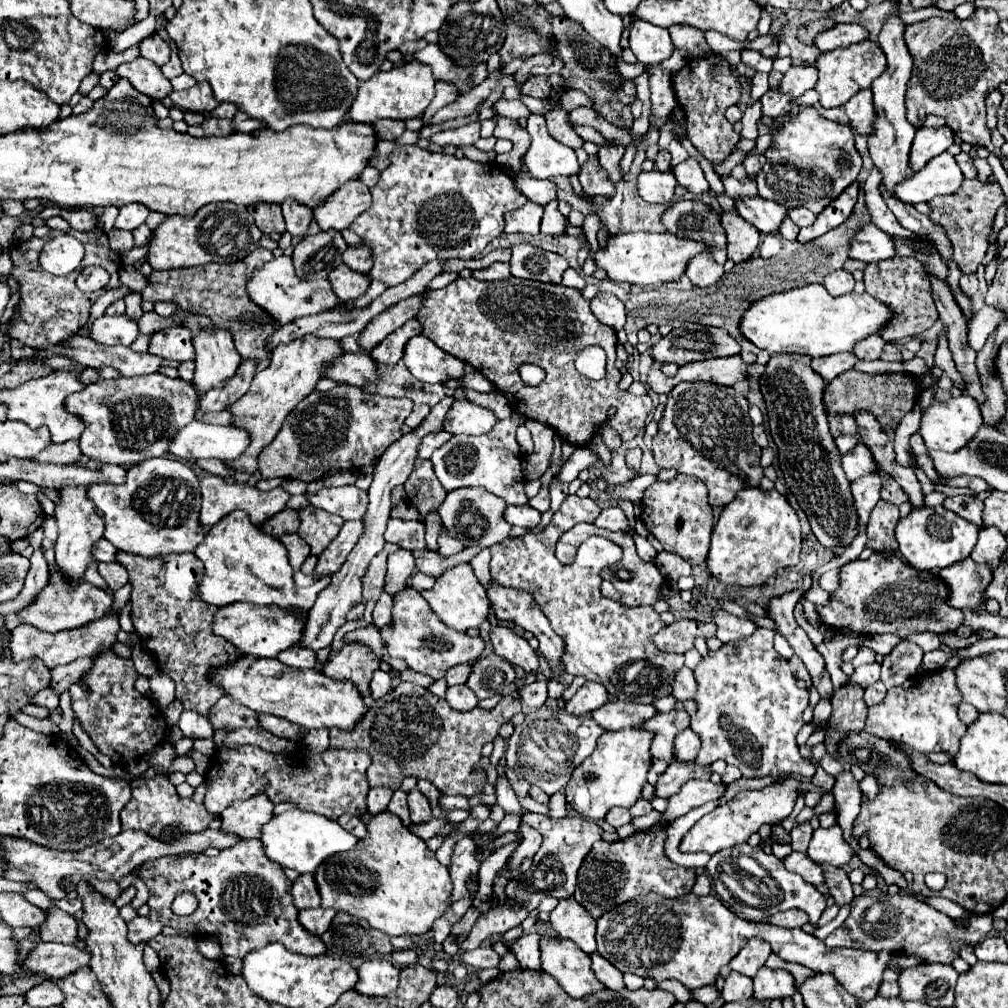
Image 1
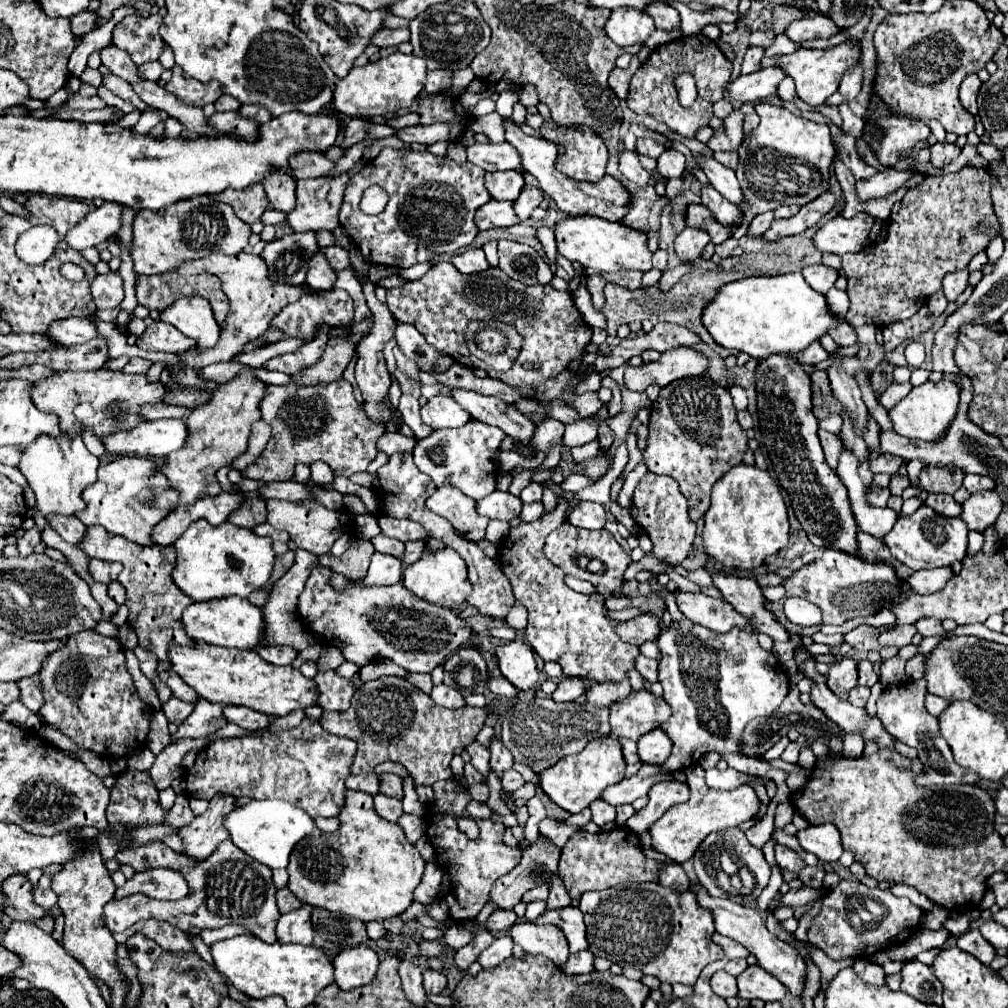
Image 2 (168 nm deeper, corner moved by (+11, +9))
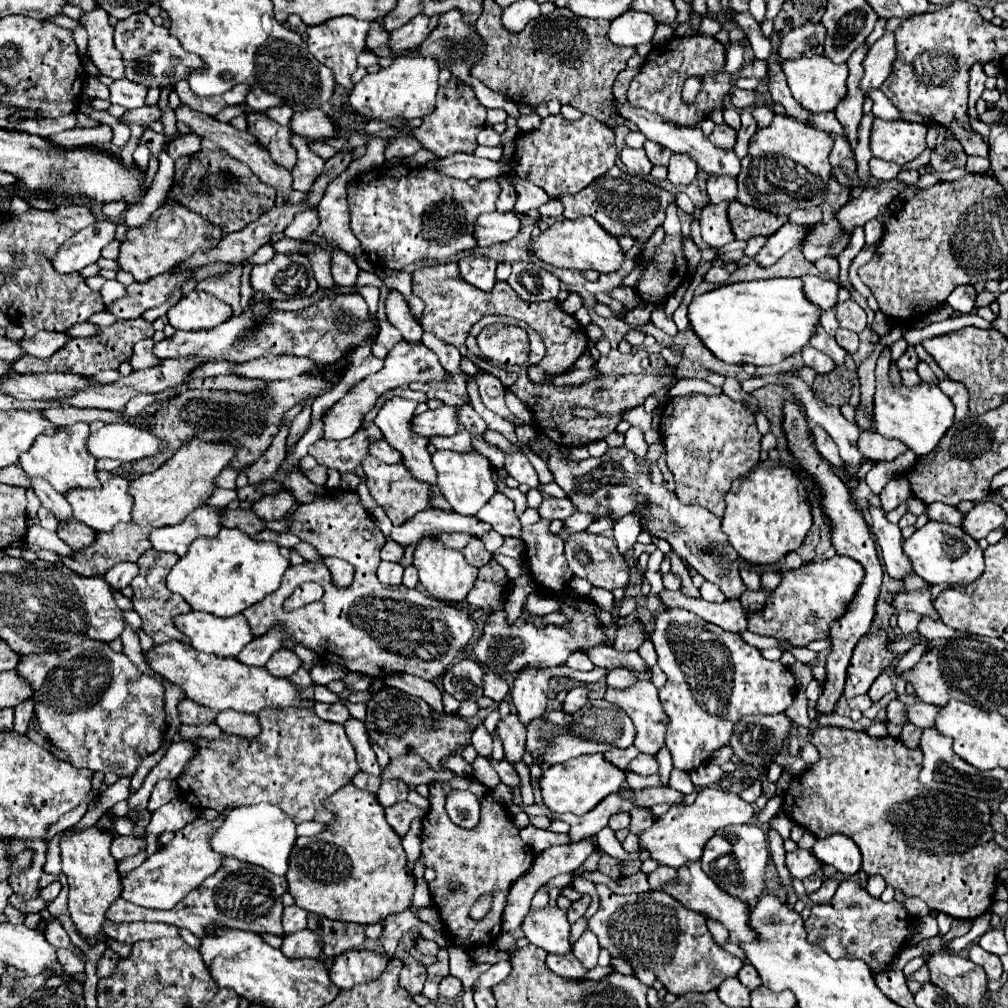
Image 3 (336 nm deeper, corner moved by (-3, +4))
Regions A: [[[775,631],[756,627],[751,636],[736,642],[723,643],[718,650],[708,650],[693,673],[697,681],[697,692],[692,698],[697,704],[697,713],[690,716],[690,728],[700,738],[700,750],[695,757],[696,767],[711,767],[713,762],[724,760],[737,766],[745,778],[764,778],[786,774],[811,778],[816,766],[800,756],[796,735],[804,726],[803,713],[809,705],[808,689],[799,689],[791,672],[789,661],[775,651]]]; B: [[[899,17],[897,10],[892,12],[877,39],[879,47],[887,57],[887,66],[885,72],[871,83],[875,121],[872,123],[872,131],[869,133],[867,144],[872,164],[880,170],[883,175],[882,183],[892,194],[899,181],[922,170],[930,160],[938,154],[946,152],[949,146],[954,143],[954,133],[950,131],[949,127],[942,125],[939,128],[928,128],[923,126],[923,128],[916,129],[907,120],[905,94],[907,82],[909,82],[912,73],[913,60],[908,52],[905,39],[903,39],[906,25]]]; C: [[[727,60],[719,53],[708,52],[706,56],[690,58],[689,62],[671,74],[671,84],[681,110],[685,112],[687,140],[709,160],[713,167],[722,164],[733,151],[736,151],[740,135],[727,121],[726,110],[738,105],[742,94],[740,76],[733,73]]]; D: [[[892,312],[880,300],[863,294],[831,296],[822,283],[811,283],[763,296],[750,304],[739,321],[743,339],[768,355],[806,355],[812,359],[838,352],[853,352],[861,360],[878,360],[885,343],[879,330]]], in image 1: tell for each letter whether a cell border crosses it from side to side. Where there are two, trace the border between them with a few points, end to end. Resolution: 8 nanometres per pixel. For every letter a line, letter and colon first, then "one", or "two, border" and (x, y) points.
A: one
B: two, border (916, 129), (908, 152), (908, 165), (914, 171)
C: one
D: two, border (878, 333), (873, 333), (860, 339), (854, 345), (852, 351)

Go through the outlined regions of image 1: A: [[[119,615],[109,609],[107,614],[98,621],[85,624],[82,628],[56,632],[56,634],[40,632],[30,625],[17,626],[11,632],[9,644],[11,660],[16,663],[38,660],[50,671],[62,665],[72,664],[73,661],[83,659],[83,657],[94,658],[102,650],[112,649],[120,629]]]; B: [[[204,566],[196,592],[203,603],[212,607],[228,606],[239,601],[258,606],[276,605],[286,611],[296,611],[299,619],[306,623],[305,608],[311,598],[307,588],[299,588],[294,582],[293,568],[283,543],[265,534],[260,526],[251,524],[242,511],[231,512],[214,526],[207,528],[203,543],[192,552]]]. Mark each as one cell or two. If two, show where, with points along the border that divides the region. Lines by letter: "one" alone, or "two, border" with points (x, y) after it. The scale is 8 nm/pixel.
A: one
B: one

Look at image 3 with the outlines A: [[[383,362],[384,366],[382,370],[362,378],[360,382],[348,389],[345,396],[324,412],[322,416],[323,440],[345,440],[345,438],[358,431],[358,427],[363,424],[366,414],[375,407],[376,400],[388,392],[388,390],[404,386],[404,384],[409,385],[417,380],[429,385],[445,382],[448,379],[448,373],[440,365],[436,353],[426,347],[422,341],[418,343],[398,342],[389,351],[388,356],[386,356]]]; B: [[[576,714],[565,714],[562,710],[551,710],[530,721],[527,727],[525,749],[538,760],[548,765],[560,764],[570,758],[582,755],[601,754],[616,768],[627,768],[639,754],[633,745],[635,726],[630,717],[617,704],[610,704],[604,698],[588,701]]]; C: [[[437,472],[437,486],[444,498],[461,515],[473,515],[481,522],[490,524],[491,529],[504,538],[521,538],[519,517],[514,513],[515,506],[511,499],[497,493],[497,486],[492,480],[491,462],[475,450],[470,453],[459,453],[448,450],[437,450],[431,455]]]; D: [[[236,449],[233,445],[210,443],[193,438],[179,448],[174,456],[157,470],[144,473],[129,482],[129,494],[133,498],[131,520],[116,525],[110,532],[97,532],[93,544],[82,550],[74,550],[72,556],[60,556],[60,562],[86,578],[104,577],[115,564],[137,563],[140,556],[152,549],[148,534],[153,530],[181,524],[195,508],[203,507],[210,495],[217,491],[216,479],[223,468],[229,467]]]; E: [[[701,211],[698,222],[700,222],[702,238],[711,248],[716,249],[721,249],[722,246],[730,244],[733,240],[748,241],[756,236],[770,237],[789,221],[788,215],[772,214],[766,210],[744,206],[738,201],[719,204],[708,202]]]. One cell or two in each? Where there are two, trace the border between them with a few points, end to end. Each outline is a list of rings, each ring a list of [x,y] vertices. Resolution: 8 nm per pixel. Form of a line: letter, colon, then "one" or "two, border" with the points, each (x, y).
A: one
B: two, border (632, 745), (625, 748), (610, 747), (602, 754)
C: two, border (496, 493), (484, 503), (472, 514)
D: one
E: two, border (729, 203), (726, 214), (735, 239)

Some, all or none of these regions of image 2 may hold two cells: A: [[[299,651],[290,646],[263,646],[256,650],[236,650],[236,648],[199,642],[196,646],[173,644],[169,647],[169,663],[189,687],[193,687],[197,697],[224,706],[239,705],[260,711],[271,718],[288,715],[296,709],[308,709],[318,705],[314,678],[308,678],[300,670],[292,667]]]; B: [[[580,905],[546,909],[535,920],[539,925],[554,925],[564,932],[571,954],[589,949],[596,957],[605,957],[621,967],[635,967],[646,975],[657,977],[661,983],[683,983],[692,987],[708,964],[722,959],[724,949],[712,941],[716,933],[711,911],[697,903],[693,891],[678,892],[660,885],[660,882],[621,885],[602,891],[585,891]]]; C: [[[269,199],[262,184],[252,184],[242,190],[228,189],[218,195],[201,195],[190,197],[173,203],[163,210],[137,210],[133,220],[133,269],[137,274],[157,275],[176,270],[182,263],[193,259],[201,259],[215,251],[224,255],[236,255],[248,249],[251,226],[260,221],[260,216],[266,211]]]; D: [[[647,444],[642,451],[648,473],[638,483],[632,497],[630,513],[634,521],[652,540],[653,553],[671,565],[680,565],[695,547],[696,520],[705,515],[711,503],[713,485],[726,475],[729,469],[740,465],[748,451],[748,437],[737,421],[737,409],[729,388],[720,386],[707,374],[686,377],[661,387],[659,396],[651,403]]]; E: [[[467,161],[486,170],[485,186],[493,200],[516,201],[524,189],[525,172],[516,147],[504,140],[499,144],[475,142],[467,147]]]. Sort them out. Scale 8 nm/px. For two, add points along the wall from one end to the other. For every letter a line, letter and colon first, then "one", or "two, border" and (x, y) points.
A: two, border (257, 651), (267, 662), (291, 666)
B: two, border (579, 906), (579, 911), (583, 915), (589, 948)
C: two, border (209, 196), (226, 202), (232, 211), (250, 226)
D: two, border (648, 472), (667, 474), (676, 481), (679, 490), (687, 499), (688, 514), (695, 522)
E: two, border (486, 172), (513, 169), (521, 173)

